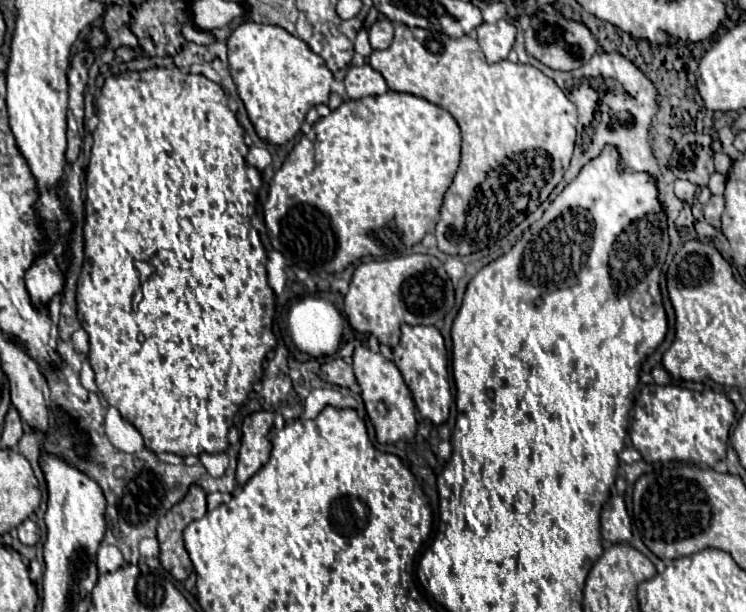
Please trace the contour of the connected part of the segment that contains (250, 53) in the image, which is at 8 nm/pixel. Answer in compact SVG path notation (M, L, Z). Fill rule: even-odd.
M240 24L228 38L228 62L238 94L246 106L248 118L258 136L270 144L292 140L306 112L316 104L328 104L334 82L326 62L308 48L308 44L280 26Z

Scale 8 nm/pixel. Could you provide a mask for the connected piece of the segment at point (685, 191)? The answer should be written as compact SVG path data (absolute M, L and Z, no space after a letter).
M676 180L674 192L676 192L676 196L678 196L680 200L692 204L694 198L696 198L696 190L698 190L698 186L692 184L692 182L688 182L688 180Z

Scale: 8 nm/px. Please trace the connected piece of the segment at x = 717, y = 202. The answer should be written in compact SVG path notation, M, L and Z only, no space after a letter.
M712 196L708 200L708 204L704 206L704 218L706 218L706 222L718 228L720 226L720 216L722 216L724 208L726 208L724 196Z

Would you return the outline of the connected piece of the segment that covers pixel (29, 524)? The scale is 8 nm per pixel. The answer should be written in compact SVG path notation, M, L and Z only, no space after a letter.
M30 518L24 520L20 526L18 526L18 538L22 544L28 544L28 546L34 546L40 538L40 530L36 526L36 522L32 522Z

